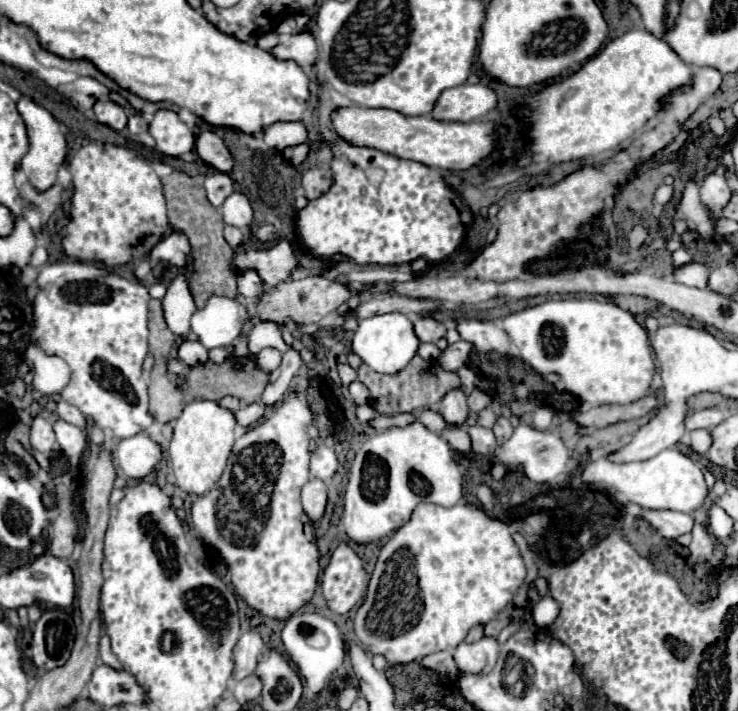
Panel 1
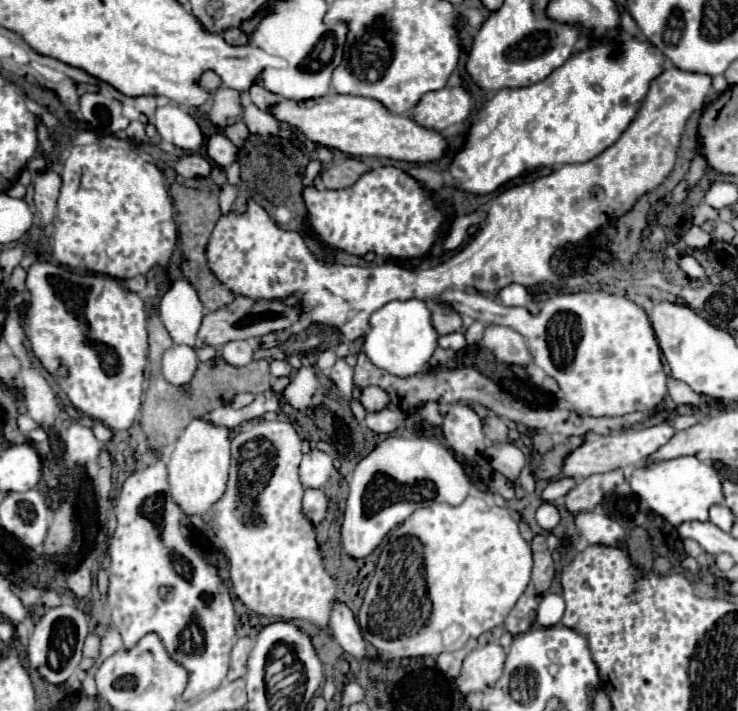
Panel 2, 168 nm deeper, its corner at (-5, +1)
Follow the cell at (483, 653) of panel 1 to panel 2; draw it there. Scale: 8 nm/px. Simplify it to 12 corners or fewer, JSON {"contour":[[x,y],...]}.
{"contour":[[498,643],[474,649],[456,685],[462,695],[492,687],[504,669]]}

